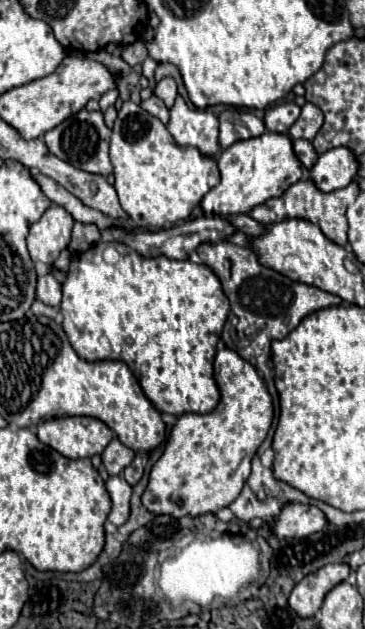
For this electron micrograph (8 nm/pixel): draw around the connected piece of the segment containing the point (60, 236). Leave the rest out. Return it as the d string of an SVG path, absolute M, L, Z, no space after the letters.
M49 206L45 214L31 224L27 236L27 248L33 262L53 264L59 252L69 244L73 218L63 206Z

